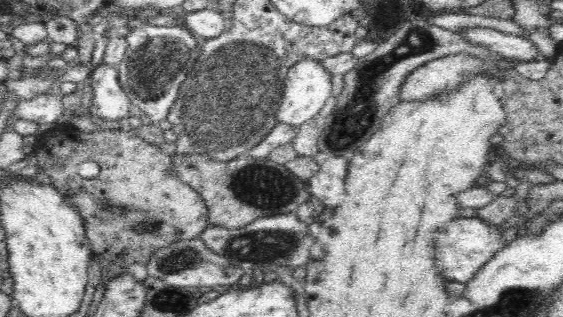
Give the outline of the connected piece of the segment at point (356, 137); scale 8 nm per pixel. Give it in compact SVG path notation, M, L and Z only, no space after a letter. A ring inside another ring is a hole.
M426 18L405 21L401 28L386 41L381 42L373 52L359 58L355 67L344 74L344 88L336 97L336 105L326 117L323 131L317 140L317 147L323 153L351 159L354 151L361 147L381 127L381 120L396 103L402 99L400 89L407 74L424 63L455 55L468 53L479 59L504 61L505 58L481 44L473 44L437 25L429 25Z

